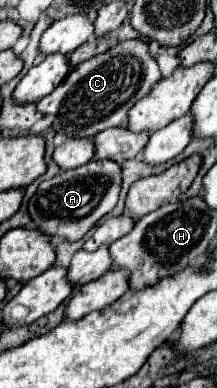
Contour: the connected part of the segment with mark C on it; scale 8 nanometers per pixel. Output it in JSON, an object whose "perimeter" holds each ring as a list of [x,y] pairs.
{"perimeter":[[[141,38],[125,40],[105,54],[75,66],[51,94],[37,102],[37,110],[41,114],[55,114],[57,132],[67,132],[71,138],[93,138],[105,128],[127,126],[127,112],[159,78],[161,72],[149,54],[149,44]]]}

